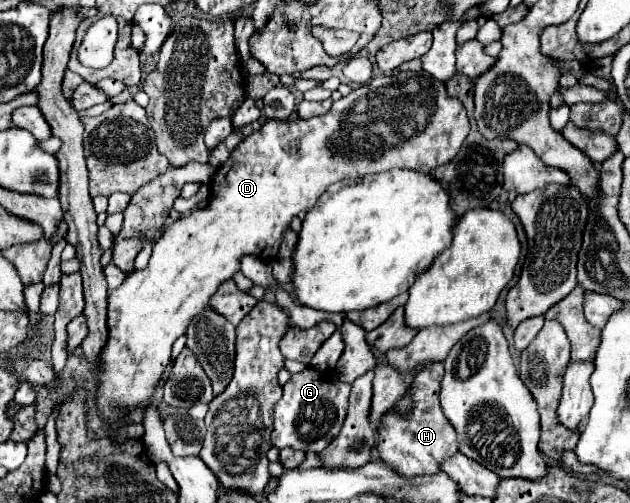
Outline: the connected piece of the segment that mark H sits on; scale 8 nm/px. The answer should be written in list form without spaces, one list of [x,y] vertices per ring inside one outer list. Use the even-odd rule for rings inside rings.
[[[432,364],[424,372],[414,378],[412,384],[412,402],[416,402],[416,410],[412,410],[412,418],[396,418],[396,414],[382,414],[378,426],[378,456],[394,468],[394,472],[412,480],[418,476],[430,476],[438,472],[438,464],[442,458],[448,458],[458,452],[456,430],[450,420],[444,416],[438,394],[440,382],[444,378],[444,366]]]

